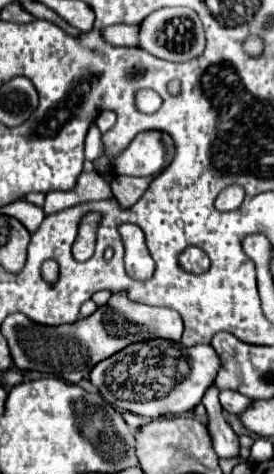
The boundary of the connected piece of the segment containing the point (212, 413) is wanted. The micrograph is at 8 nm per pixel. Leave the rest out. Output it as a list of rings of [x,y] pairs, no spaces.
[[[211,386],[207,390],[207,394],[203,396],[203,406],[207,408],[207,430],[211,432],[211,440],[215,444],[215,452],[219,458],[229,458],[229,456],[237,456],[239,454],[239,440],[237,434],[233,432],[233,428],[227,424],[227,420],[223,418],[223,410],[219,404],[219,390],[217,386]]]

